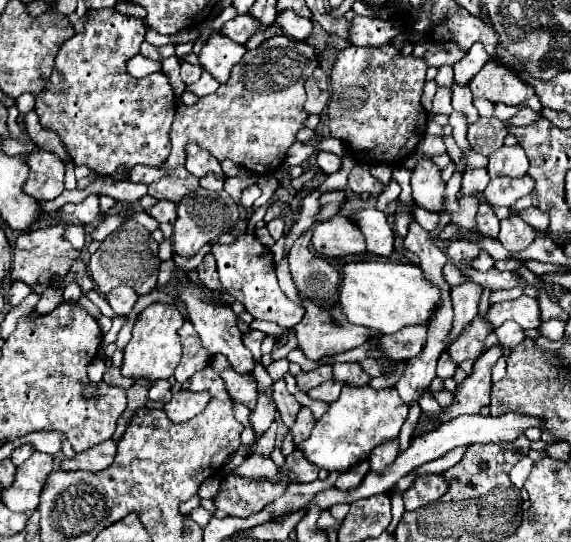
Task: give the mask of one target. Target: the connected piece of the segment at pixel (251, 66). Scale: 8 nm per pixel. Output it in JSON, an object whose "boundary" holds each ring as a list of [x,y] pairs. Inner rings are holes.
{"boundary":[[[278,35],[272,39],[266,39],[262,45],[258,45],[252,51],[246,51],[240,63],[232,69],[230,79],[218,87],[214,95],[202,97],[196,105],[180,105],[170,129],[170,143],[172,151],[170,157],[162,167],[146,167],[138,165],[130,171],[128,179],[132,183],[154,183],[154,179],[162,179],[170,175],[170,169],[184,165],[186,161],[186,143],[198,143],[198,147],[210,151],[218,161],[232,159],[236,165],[244,167],[250,173],[264,173],[268,169],[276,169],[278,165],[284,163],[288,147],[296,141],[296,133],[304,129],[308,113],[304,109],[306,103],[306,93],[304,93],[304,83],[316,69],[318,61],[314,55],[314,49],[304,43],[304,41],[288,41],[286,37]]]}

